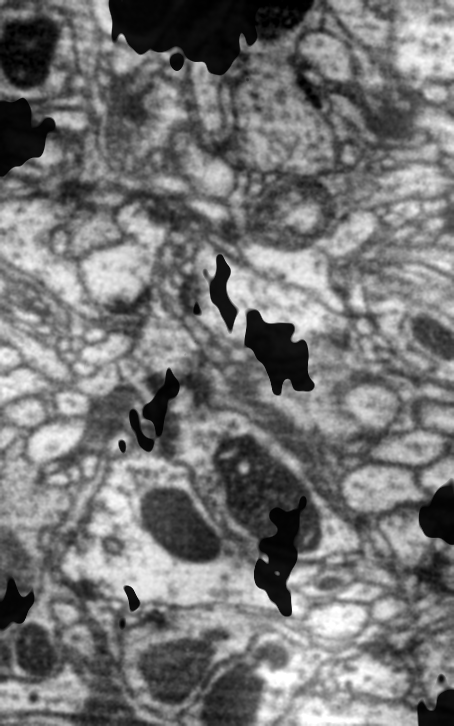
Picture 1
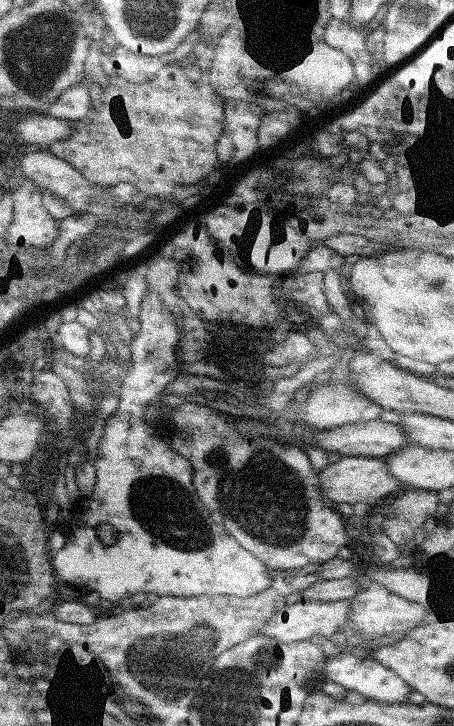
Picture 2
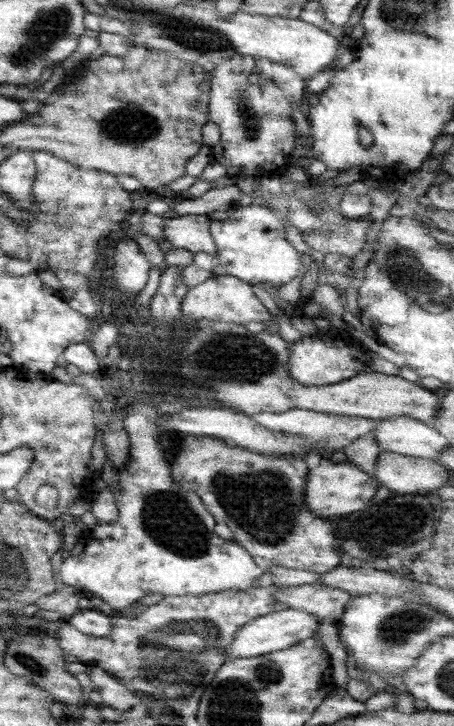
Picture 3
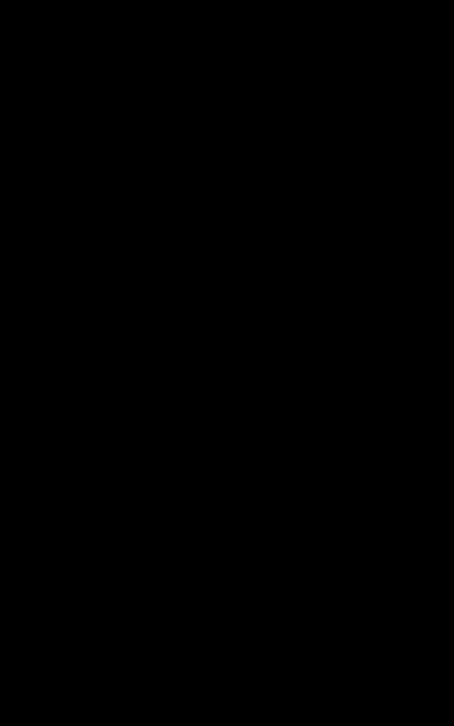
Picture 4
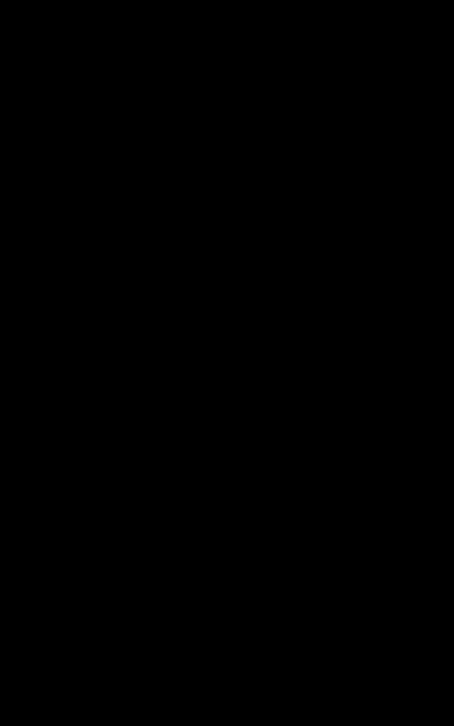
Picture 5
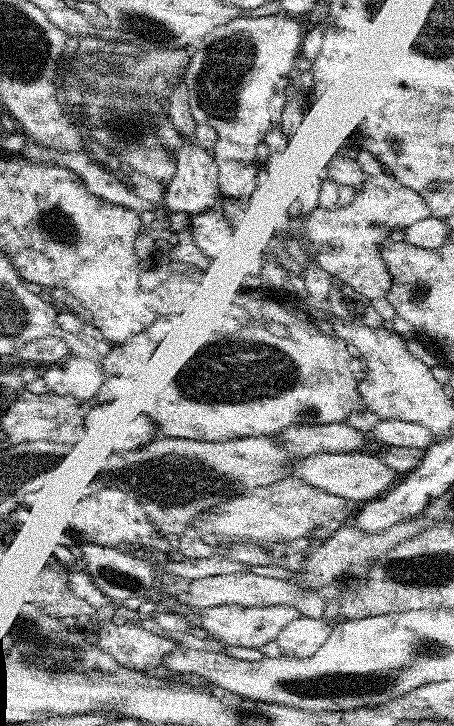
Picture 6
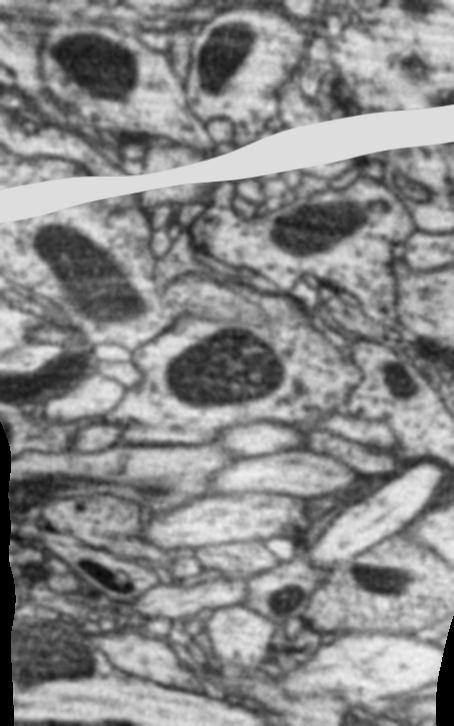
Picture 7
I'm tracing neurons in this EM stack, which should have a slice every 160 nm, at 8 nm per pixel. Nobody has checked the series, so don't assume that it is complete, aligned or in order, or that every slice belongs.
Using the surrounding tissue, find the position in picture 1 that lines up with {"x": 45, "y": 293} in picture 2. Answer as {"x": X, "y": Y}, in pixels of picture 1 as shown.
{"x": 32, "y": 273}

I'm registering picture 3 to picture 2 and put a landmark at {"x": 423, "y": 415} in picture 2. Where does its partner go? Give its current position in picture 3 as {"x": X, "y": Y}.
{"x": 430, "y": 426}

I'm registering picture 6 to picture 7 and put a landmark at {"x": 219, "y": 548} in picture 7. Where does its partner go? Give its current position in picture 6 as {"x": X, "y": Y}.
{"x": 230, "y": 542}

